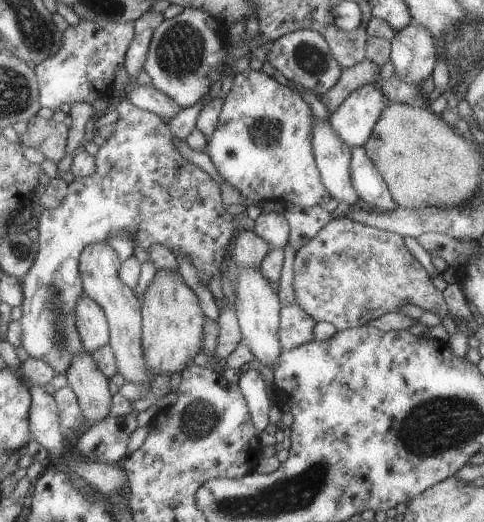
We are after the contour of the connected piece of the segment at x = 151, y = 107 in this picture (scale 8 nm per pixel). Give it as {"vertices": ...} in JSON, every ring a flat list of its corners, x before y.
{"vertices":[[135,82,135,89,126,91,125,97,135,107,153,112,155,115,161,116,161,119,166,122,173,116,179,115,180,111,183,111,183,107,179,103,169,98,162,91,155,89,155,86,151,83,147,86,139,86]]}

